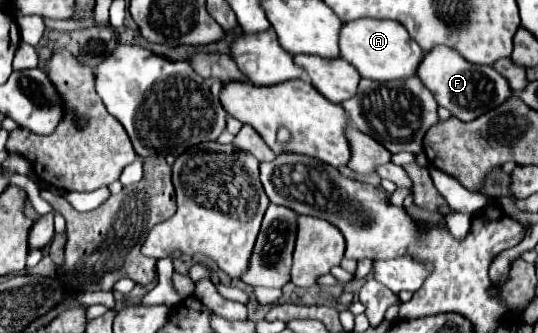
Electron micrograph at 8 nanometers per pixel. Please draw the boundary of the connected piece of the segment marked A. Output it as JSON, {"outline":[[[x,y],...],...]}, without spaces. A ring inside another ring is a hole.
{"outline":[[[356,19],[342,23],[338,47],[340,47],[340,57],[352,63],[358,69],[360,77],[374,81],[392,81],[416,75],[418,63],[422,61],[424,55],[424,51],[408,35],[404,25],[388,19]]]}

